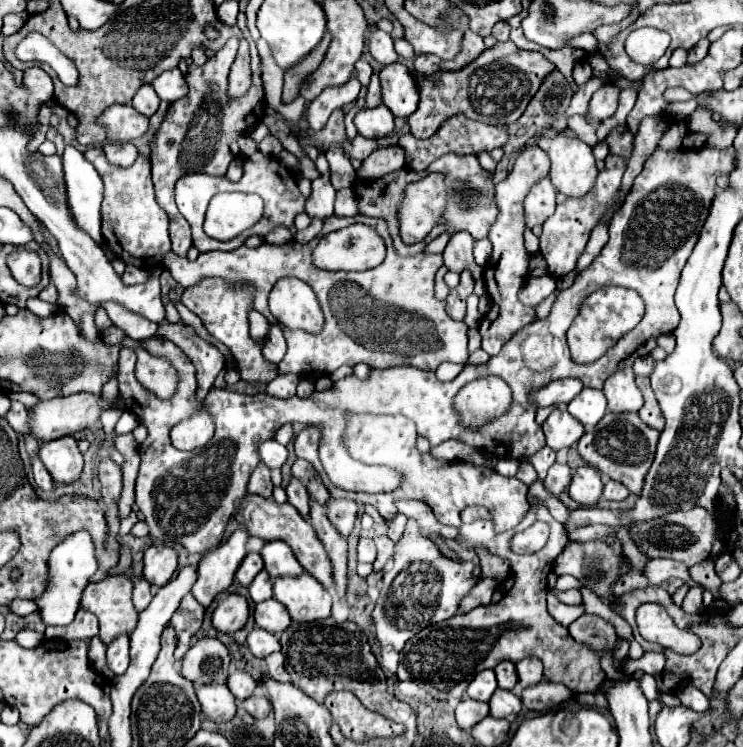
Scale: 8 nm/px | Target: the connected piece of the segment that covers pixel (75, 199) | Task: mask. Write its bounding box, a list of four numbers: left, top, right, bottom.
[63,146,103,244]

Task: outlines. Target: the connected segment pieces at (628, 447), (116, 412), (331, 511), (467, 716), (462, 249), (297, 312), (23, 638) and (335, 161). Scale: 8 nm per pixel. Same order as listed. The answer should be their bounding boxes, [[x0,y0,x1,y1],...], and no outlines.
[[579,412,659,494],[100,409,122,434],[327,498,359,538],[455,700,489,730],[443,232,483,276],[268,277,323,334],[15,630,43,648],[325,142,355,190]]

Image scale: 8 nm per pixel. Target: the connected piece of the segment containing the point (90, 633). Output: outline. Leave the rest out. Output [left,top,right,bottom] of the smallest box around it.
[45,608,99,642]

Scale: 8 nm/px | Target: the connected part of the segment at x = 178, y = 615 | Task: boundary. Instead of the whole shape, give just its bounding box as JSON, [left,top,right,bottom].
[171,594,205,661]

